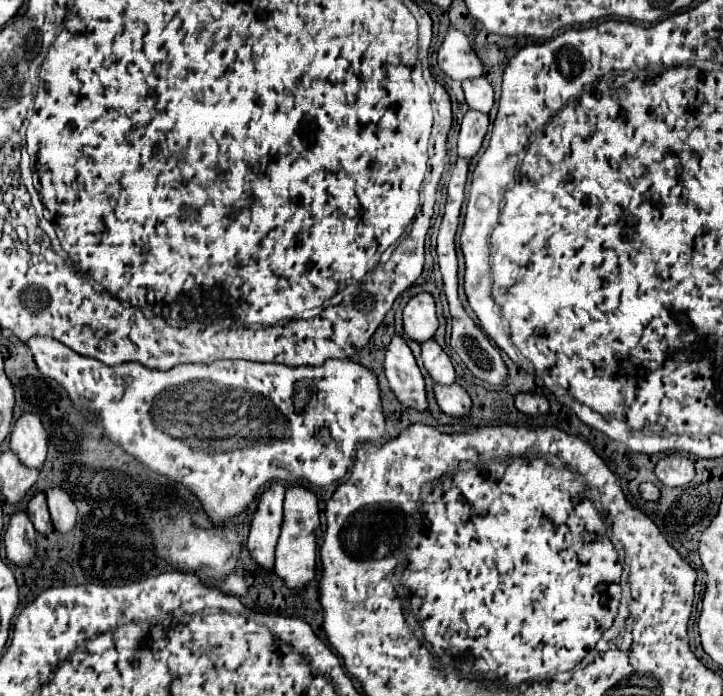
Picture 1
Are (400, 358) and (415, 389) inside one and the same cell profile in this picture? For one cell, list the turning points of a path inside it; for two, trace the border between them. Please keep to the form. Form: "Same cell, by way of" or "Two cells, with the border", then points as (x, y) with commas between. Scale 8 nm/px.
Same cell, by way of (413, 374)

